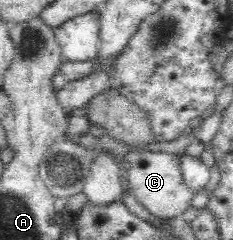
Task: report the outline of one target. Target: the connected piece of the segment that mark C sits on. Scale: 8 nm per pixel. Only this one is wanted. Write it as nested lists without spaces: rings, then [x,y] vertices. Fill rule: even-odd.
[[[178,146],[170,152],[135,151],[126,158],[131,164],[127,173],[129,189],[134,197],[157,218],[173,218],[182,216],[190,207],[195,194],[186,186],[181,172],[182,149]]]

